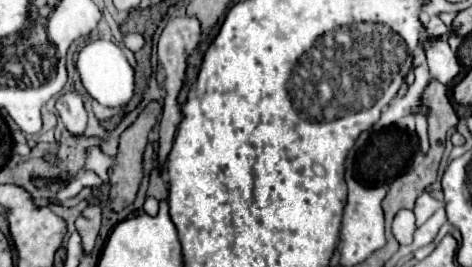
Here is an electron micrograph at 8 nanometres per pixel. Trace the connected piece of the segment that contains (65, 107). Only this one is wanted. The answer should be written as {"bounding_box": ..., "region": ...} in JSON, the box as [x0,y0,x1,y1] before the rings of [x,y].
{"bounding_box":[56,92,86,138],"region":[[[66,92],[64,96],[60,96],[56,110],[60,114],[64,128],[74,138],[80,138],[84,134],[84,128],[86,128],[86,110],[84,110],[82,98],[76,92]]]}

